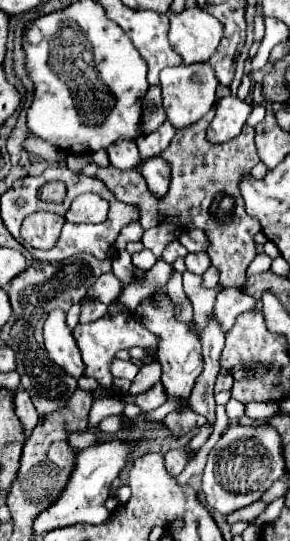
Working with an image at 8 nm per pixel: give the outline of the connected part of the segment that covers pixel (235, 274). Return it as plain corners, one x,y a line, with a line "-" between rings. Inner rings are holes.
213,106
199,123
189,129
177,131
171,145
161,153
161,157
171,163
171,185
165,197
155,197
146,184
138,181
134,169
122,171
111,166
101,167
95,177
101,179
119,201
139,205
141,225
145,231
161,223
173,223
179,229
203,229
211,243
207,251
211,263
221,271
221,285
241,287
245,281
245,271
257,255
253,237
261,231
261,225
245,211
243,197
239,193
239,181
247,177
259,163
259,155
253,139
251,143
245,143
245,155
235,155
233,143
209,143
206,132
214,116

